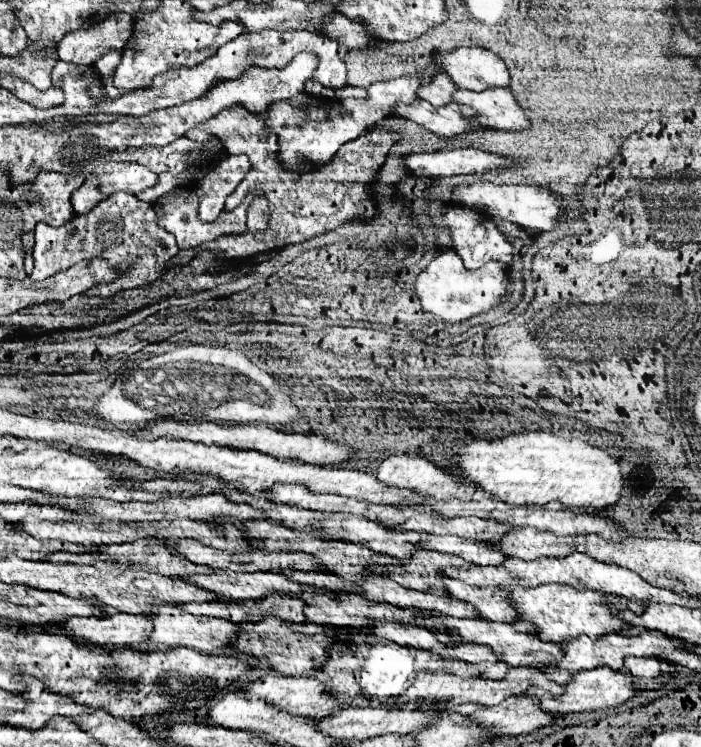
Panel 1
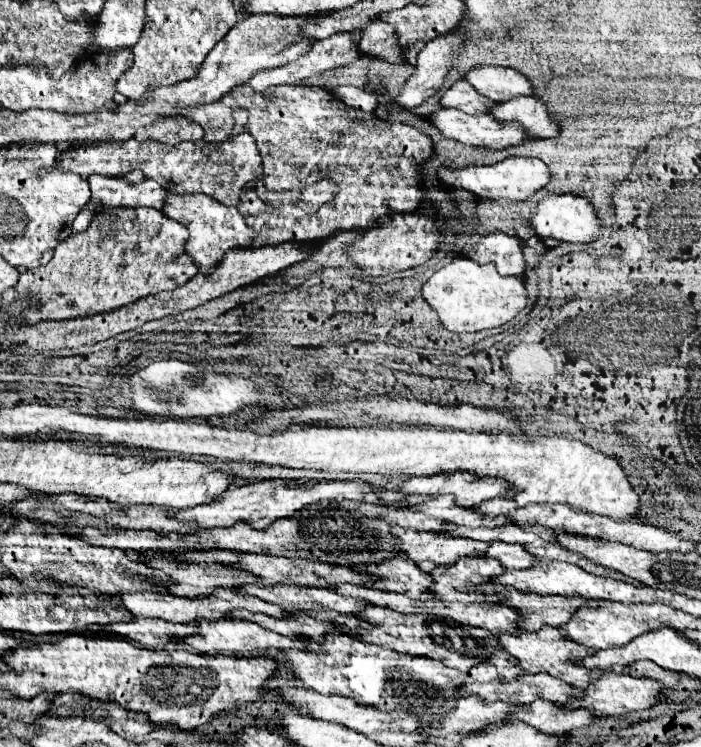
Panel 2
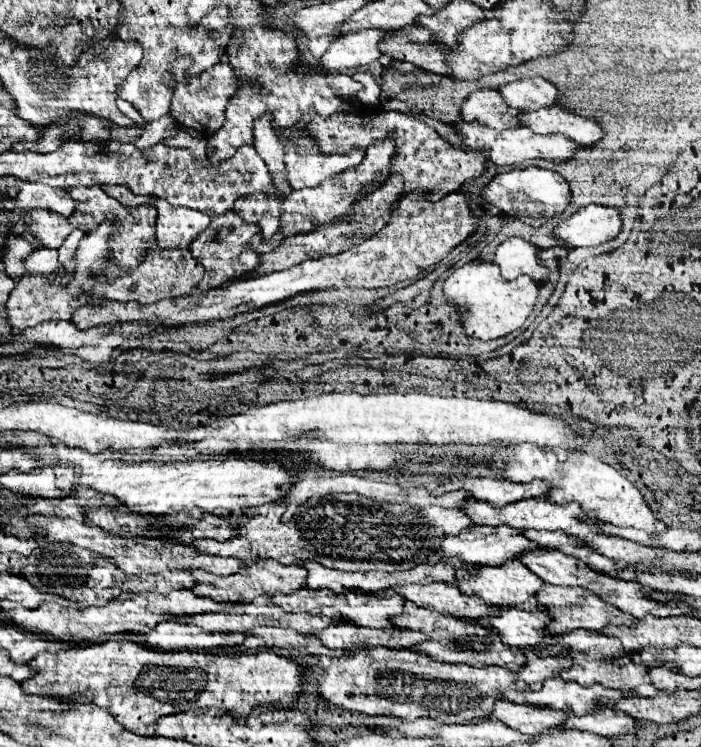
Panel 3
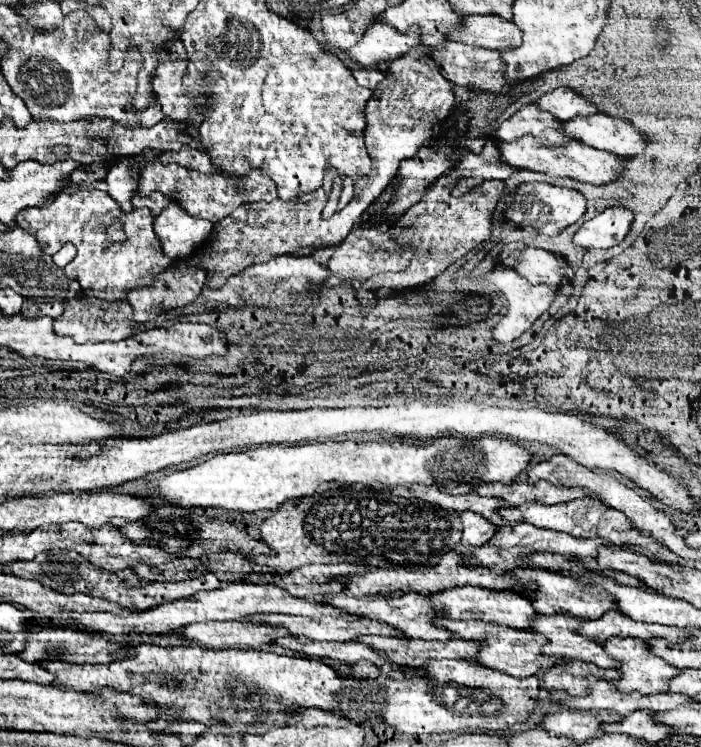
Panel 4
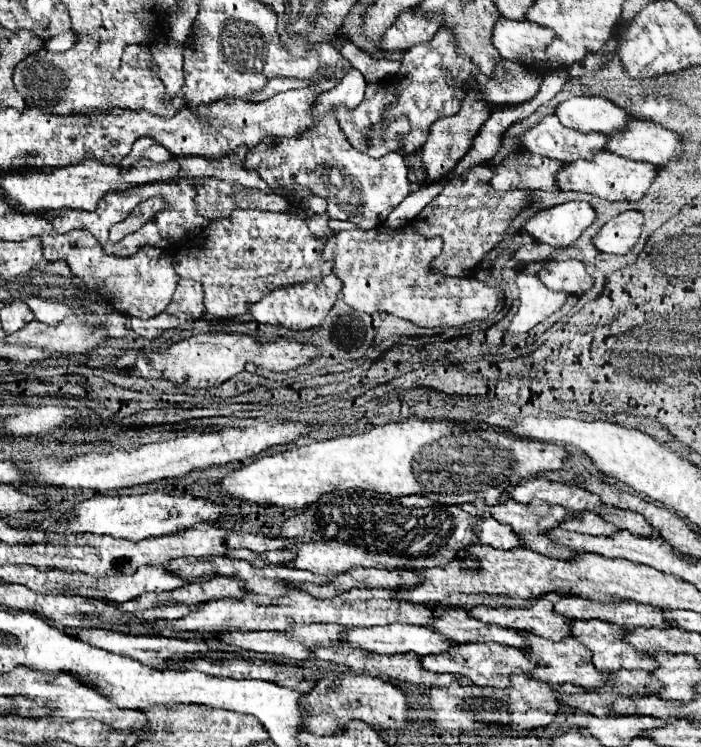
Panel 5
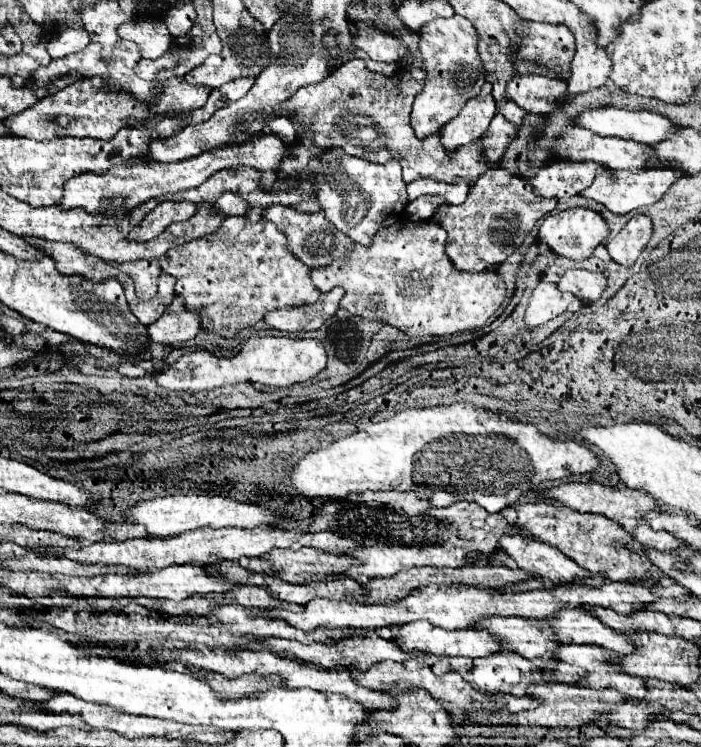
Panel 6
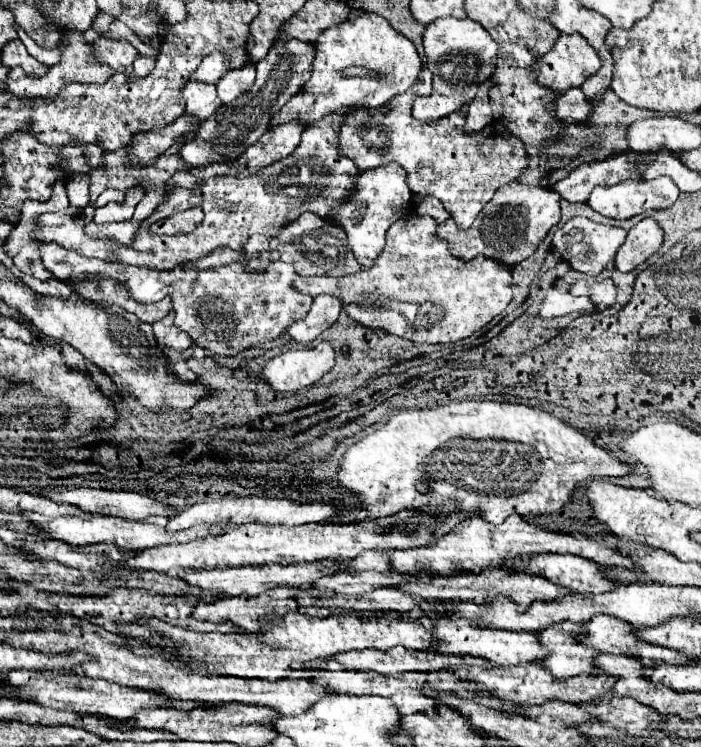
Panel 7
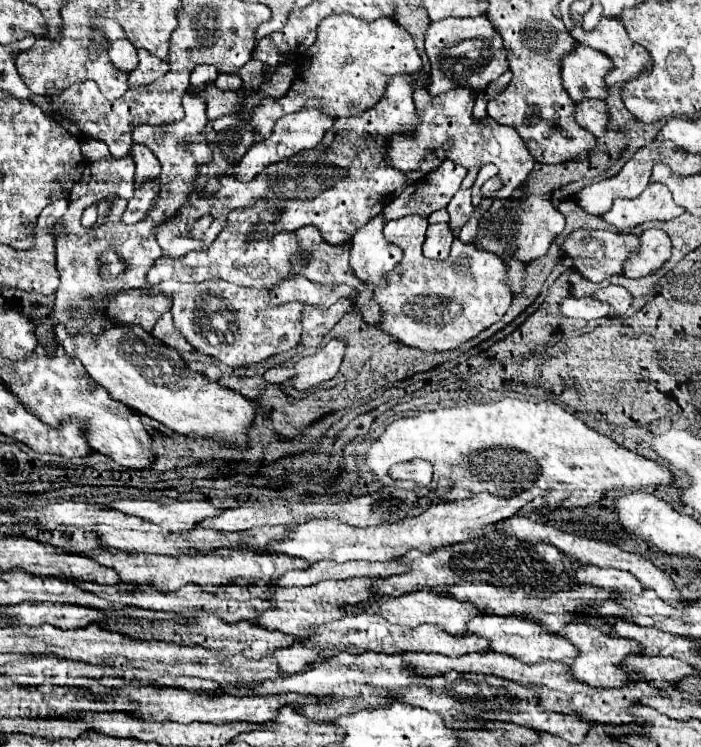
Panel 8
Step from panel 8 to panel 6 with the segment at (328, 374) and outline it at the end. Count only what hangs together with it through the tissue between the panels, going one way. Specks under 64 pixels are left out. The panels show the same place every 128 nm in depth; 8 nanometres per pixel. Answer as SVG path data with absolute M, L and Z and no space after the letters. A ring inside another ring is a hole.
M252 336L244 348L232 358L220 358L208 350L194 350L190 354L182 354L176 362L168 364L168 368L154 372L152 380L166 390L184 390L184 392L200 392L214 390L236 382L260 382L270 386L290 386L296 382L304 382L316 376L326 366L326 350L320 340L314 338L280 338L280 336Z

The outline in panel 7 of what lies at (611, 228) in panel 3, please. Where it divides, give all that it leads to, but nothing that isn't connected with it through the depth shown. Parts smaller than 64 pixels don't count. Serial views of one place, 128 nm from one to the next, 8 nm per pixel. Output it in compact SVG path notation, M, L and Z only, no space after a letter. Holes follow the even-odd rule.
M652 218L640 220L628 230L624 244L616 252L616 268L620 272L630 272L652 256L662 244L662 230Z

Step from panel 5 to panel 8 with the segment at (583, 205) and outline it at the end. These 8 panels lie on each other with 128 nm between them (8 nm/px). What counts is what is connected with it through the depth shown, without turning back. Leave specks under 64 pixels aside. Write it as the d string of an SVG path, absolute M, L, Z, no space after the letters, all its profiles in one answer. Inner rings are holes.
M576 228L572 230L560 244L560 250L574 262L574 268L590 282L604 282L614 274L622 274L622 262L626 260L630 250L636 250L640 244L638 236L628 232L612 232L612 230L588 230Z

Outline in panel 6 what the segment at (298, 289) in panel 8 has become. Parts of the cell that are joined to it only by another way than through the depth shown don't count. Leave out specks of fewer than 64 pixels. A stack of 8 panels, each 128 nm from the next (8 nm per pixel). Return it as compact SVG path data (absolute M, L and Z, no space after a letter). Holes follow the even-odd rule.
M432 222L394 224L380 228L370 246L352 242L346 258L312 270L312 282L320 292L334 286L346 290L342 308L354 316L380 320L396 326L408 336L446 336L482 328L500 308L506 288L494 270L458 272L444 254L446 232Z

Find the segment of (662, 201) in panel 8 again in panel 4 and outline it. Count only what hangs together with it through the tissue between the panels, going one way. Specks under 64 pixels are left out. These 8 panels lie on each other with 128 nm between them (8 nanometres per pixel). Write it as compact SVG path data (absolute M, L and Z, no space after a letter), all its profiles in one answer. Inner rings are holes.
M526 134L512 142L498 142L498 150L500 150L502 162L512 164L514 168L540 170L540 172L548 172L550 176L556 176L556 178L568 176L568 178L576 178L576 180L588 182L588 184L606 184L610 180L616 180L616 176L620 174L620 168L622 168L620 156L580 144L578 140L570 140L568 144L546 146L546 144L540 144L540 140L536 140L534 136Z

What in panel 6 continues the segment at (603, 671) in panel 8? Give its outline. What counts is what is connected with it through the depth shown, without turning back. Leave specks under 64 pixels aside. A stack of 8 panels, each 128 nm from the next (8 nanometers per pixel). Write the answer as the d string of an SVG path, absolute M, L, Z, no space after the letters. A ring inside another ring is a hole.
M484 616L478 624L472 626L474 630L486 630L506 650L518 652L520 656L528 658L534 666L544 670L554 670L554 650L556 640L548 636L548 628L536 624L530 618L506 618L506 616Z

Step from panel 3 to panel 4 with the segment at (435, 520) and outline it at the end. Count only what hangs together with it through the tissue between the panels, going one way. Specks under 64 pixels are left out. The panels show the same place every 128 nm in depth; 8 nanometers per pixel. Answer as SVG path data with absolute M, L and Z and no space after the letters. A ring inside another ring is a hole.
M470 510L458 512L460 524L462 524L462 544L472 544L472 546L482 546L492 538L492 532L496 532L496 526L484 516L474 514Z

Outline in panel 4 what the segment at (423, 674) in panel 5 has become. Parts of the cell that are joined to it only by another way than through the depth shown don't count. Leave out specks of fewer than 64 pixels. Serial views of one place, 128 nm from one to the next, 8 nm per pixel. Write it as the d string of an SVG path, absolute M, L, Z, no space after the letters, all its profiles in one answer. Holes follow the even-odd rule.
M284 636L274 640L276 646L288 648L292 652L312 656L312 658L334 658L344 664L352 664L358 660L370 660L378 666L390 666L390 668L400 668L398 664L388 662L384 656L372 652L368 646L360 642L318 642L318 640L308 640L308 638L296 638L296 636Z

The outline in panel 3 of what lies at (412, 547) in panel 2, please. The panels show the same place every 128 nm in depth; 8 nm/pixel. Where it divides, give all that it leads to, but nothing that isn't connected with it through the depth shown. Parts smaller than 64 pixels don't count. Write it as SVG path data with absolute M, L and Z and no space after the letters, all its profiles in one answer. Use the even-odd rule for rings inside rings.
M470 526L466 530L462 530L458 536L444 536L438 548L438 554L442 558L460 558L466 564L488 564L488 566L496 566L496 564L504 564L508 560L514 560L514 556L518 556L524 550L536 550L534 544L528 544L528 540L524 540L524 536L516 536L514 528L508 526Z

